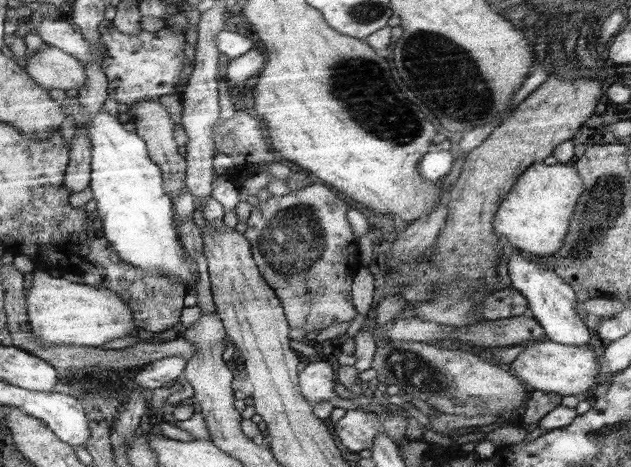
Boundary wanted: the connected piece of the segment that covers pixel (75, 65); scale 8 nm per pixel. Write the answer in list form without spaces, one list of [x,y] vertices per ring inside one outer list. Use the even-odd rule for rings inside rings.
[[[41,45],[32,57],[25,59],[23,68],[47,90],[80,91],[87,83],[87,73],[82,63],[53,46]]]

